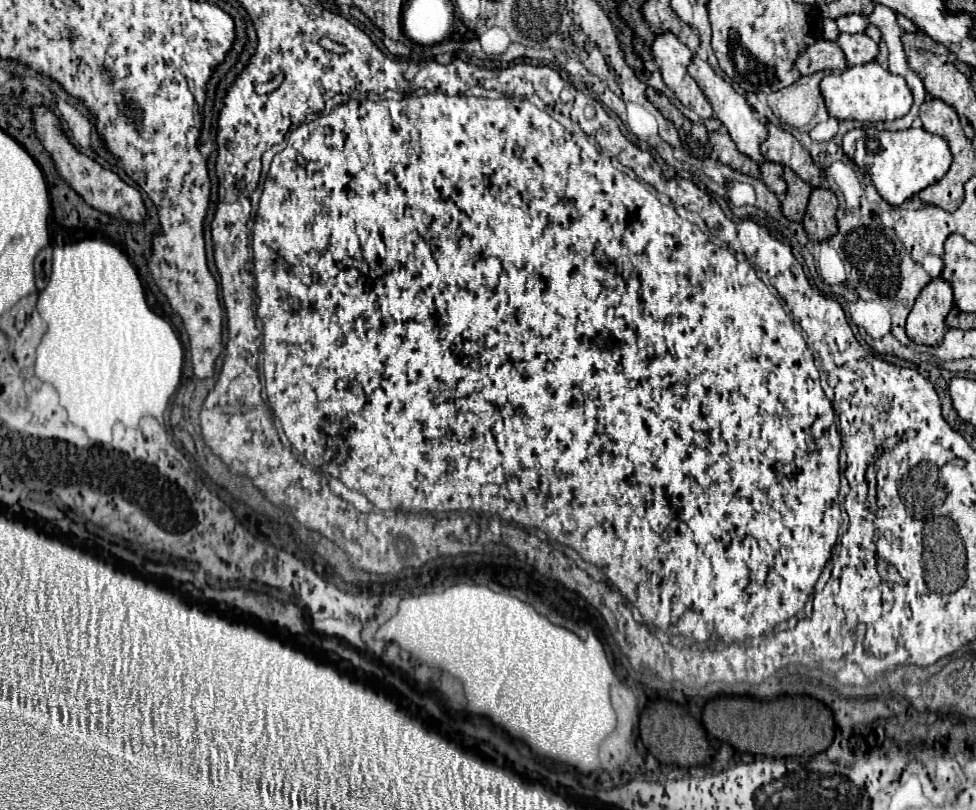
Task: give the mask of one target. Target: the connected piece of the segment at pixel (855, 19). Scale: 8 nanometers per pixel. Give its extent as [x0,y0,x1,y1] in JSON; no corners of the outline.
[836,14,868,34]

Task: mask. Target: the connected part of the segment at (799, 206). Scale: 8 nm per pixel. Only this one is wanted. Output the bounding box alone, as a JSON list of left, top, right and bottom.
[782,166,812,222]

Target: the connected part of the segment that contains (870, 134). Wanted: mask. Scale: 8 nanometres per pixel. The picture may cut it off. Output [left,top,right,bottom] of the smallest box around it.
[842,126,952,206]

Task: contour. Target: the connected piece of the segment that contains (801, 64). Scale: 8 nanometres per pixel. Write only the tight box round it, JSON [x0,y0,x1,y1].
[796,40,848,76]

